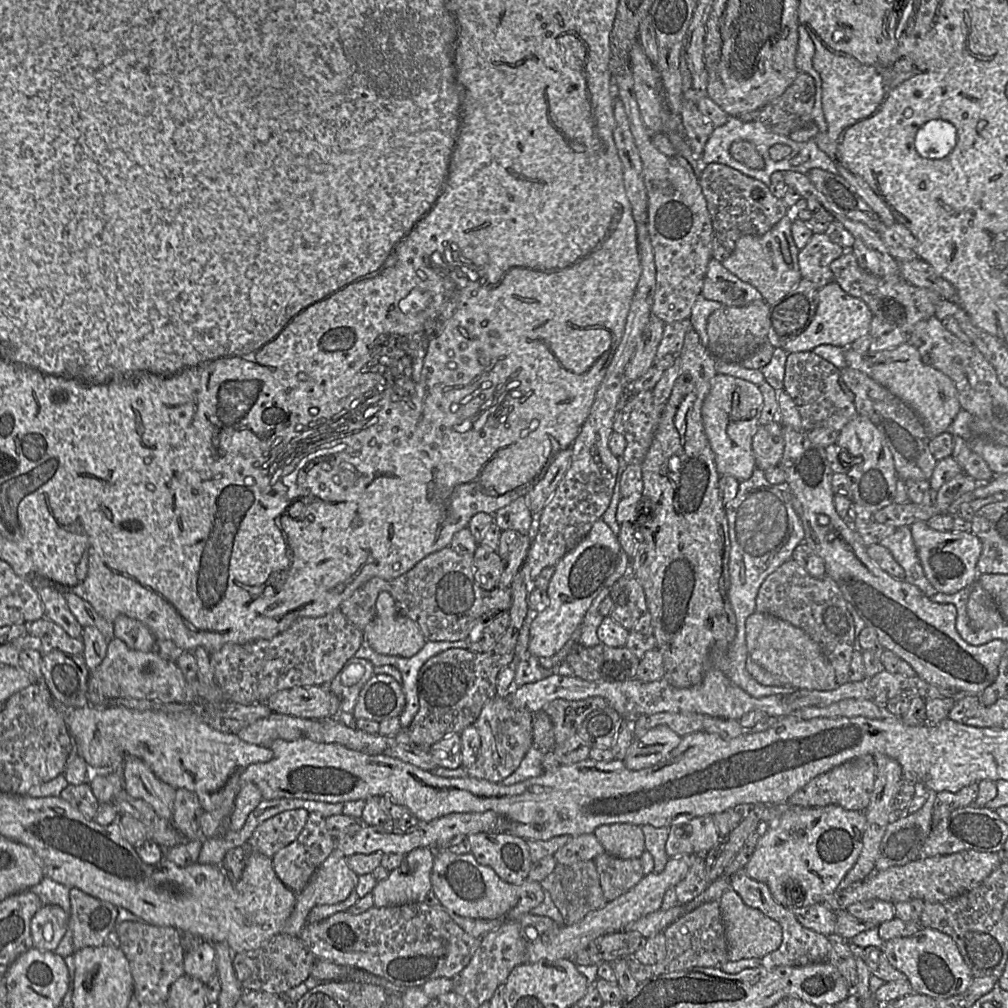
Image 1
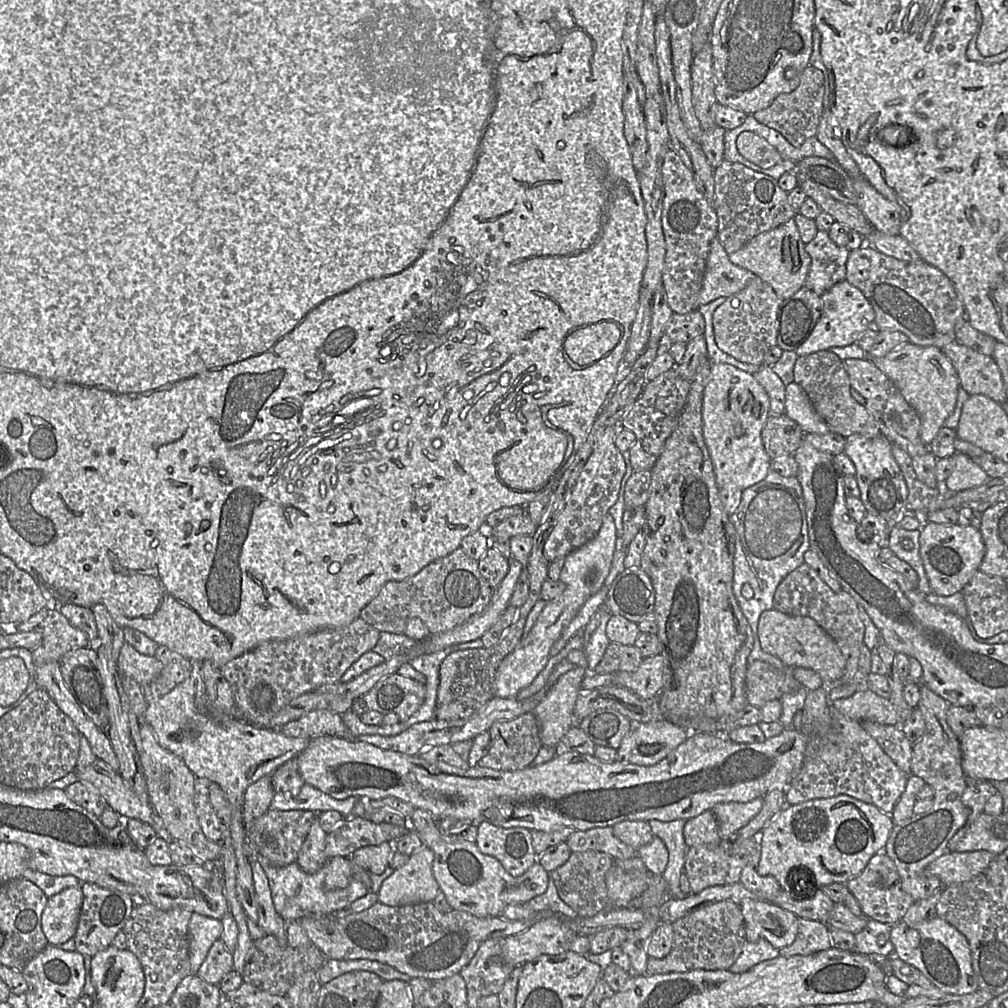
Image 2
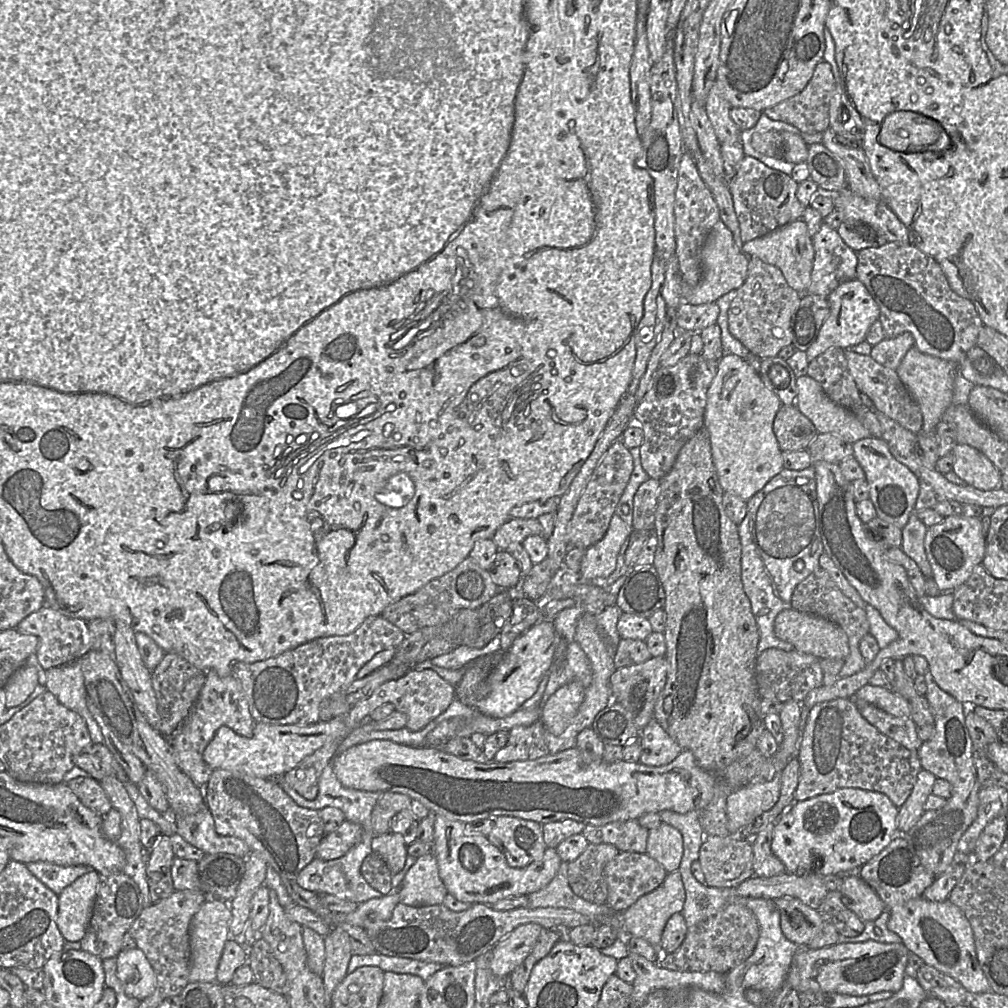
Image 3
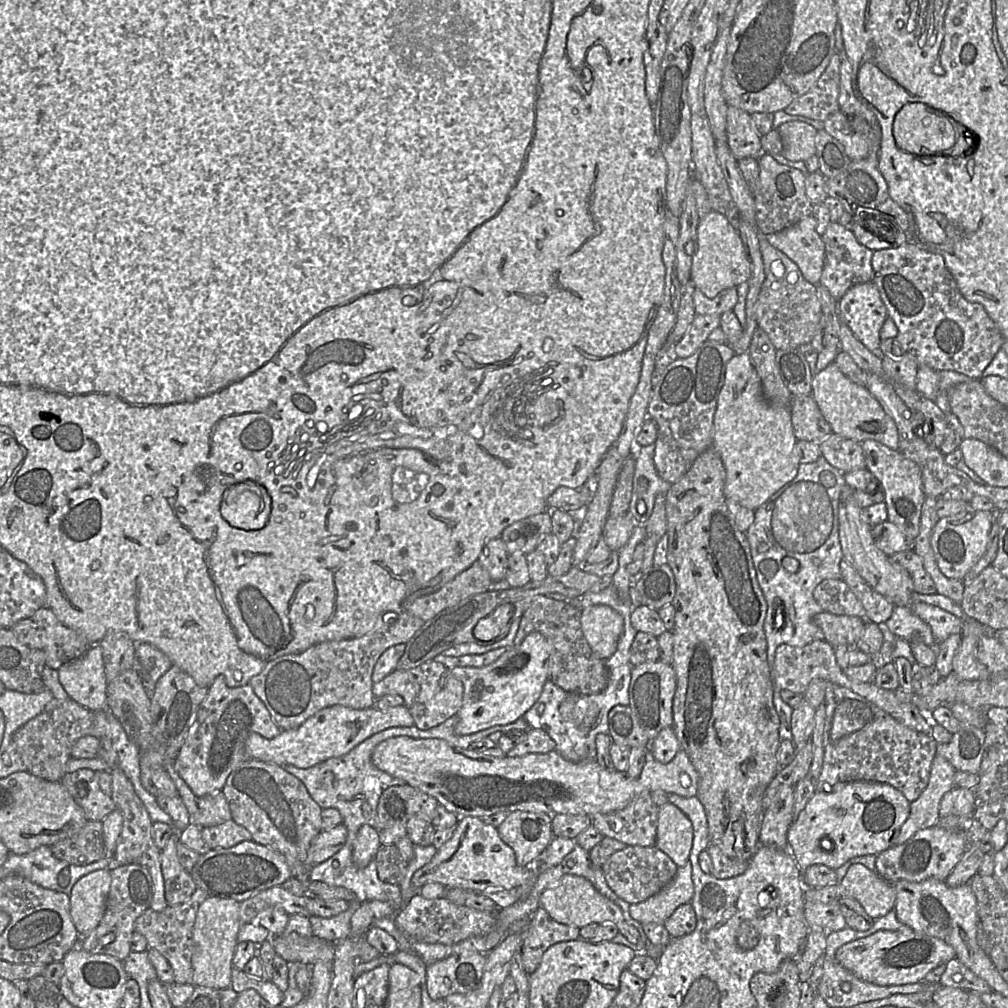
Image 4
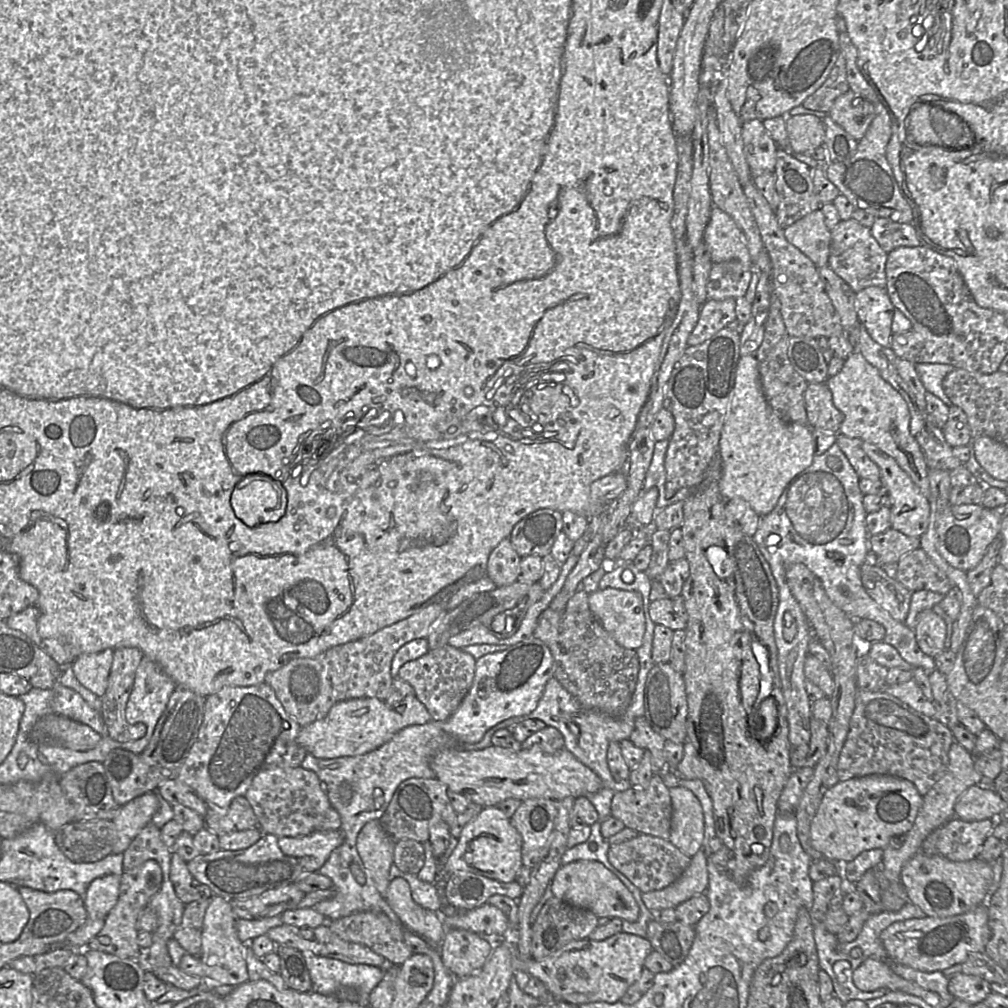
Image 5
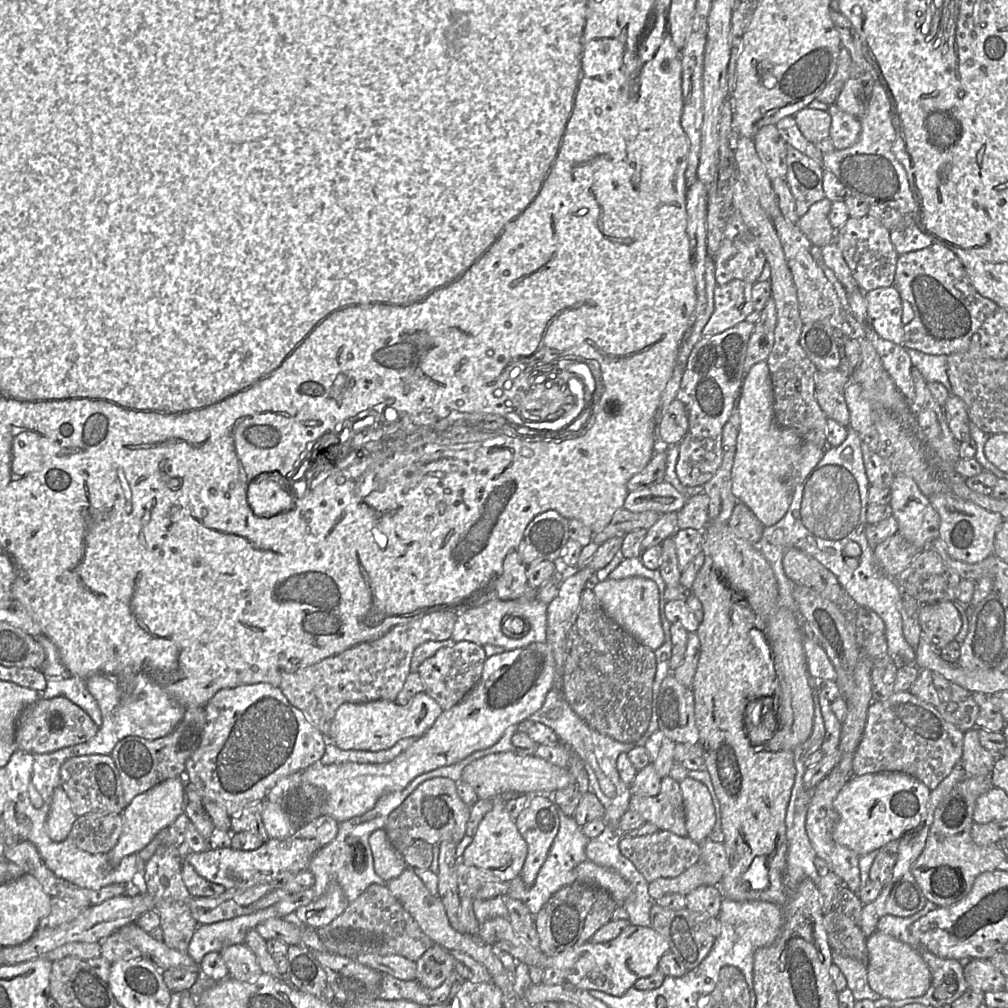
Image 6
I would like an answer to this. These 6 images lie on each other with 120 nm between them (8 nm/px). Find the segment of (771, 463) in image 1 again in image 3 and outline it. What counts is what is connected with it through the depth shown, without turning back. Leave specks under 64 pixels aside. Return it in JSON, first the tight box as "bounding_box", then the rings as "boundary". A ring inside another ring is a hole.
{"bounding_box":[773,405,819,452],"boundary":[[[795,405],[781,406],[773,431],[782,452],[805,450],[819,434],[811,420]]]}

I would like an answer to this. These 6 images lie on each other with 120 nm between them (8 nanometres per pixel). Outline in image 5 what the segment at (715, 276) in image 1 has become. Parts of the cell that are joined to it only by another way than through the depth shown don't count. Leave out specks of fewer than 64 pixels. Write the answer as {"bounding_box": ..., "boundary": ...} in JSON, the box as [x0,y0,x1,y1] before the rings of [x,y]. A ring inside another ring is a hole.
{"bounding_box":[703,206,752,267],"boundary":[[[713,206],[703,233],[703,243],[712,263],[738,262],[752,267],[752,260],[742,231],[724,211]]]}

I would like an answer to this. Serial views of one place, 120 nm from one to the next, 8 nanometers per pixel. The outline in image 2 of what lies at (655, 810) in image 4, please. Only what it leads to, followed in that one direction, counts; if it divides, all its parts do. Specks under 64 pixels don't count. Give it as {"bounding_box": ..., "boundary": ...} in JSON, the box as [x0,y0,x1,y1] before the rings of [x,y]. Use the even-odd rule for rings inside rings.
{"bounding_box":[566,826,638,860],"boundary":[[[612,826],[575,831],[566,843],[572,853],[596,850],[612,856],[615,860],[638,856],[638,851],[614,836]]]}

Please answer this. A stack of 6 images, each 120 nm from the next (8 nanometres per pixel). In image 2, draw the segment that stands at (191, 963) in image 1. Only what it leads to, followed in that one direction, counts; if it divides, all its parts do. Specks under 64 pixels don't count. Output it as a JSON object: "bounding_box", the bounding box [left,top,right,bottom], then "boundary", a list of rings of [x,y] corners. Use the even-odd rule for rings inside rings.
{"bounding_box":[197,939,233,985],"boundary":[[[218,939],[211,946],[197,976],[207,983],[219,985],[231,971],[233,971],[233,954],[226,948],[224,942]]]}

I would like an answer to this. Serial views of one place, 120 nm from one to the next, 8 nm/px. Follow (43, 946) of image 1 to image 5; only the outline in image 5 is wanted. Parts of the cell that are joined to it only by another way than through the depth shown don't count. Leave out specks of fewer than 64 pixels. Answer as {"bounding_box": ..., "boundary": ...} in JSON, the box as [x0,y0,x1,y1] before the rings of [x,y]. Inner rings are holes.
{"bounding_box":[83,874,119,919],"boundary":[[[111,874],[94,879],[83,895],[88,919],[104,919],[117,902],[119,889],[119,875]]]}

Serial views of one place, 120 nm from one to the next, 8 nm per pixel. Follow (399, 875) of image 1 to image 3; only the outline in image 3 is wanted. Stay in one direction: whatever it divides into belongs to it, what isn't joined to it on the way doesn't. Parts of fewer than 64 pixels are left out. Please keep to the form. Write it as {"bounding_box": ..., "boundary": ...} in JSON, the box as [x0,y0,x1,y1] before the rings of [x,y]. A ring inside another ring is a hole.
{"bounding_box":[399,853,448,906],"boundary":[[[434,853],[417,858],[405,874],[399,890],[399,902],[410,906],[441,904],[448,893],[439,877]]]}

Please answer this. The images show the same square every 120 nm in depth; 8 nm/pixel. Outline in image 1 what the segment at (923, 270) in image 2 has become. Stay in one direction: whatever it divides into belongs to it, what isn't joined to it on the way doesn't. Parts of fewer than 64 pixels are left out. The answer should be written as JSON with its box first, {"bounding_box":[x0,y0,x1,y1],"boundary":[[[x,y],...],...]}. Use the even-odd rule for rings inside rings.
{"bounding_box":[830,250,942,333],"boundary":[[[846,250],[830,264],[834,281],[849,295],[864,301],[872,312],[886,322],[909,333],[918,322],[935,316],[936,305],[942,300],[934,291],[916,287],[901,275],[876,276],[861,268],[851,250]]]}

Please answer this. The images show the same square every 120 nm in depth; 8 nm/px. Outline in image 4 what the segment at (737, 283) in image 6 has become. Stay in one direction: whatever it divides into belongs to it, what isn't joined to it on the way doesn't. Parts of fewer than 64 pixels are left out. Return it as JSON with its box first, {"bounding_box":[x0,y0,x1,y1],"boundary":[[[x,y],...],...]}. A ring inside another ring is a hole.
{"bounding_box":[673,315,721,358],"boundary":[[[696,315],[682,338],[675,343],[673,352],[676,358],[686,358],[693,354],[720,325],[721,315]]]}

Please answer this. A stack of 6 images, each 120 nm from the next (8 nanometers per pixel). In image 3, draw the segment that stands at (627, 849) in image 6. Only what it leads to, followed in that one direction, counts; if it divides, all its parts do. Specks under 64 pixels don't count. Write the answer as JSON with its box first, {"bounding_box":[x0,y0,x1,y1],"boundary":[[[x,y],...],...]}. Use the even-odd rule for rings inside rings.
{"bounding_box":[604,852,668,912],"boundary":[[[620,852],[604,868],[607,904],[623,912],[643,895],[658,888],[668,872],[646,853]]]}

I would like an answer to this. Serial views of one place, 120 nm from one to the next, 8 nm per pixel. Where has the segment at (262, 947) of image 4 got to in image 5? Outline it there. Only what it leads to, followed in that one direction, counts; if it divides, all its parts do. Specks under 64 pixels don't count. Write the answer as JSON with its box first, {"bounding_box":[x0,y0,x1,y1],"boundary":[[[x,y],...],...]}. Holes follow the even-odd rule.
{"bounding_box":[275,946,312,992],"boundary":[[[277,946],[275,952],[280,957],[280,975],[286,987],[298,992],[310,992],[312,982],[302,952],[287,946]]]}

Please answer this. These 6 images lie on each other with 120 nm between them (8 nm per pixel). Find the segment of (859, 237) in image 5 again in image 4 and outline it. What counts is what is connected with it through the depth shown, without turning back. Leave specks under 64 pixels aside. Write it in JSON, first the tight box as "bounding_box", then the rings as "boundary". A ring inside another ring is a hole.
{"bounding_box":[819,222,874,300],"boundary":[[[830,222],[821,237],[825,244],[825,259],[819,285],[825,287],[833,298],[839,300],[852,286],[872,281],[874,251],[860,244],[852,230],[838,222]]]}

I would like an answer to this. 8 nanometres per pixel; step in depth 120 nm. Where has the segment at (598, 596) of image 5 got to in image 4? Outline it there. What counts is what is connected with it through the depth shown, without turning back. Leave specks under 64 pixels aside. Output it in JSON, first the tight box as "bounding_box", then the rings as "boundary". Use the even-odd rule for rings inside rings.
{"bounding_box":[581,605,624,659],"boundary":[[[594,605],[583,610],[581,628],[594,654],[608,659],[616,651],[624,630],[624,619],[608,605]]]}

